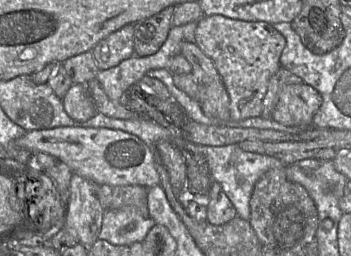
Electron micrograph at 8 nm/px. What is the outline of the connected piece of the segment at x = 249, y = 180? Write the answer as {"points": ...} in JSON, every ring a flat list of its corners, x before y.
{"points":[[238,143,221,146,197,144,197,150,198,154,206,159,212,180,220,183,222,189,236,208,237,216,245,220,250,219,250,199,256,182,268,170,286,168,287,166,275,157,245,151,239,147]]}

